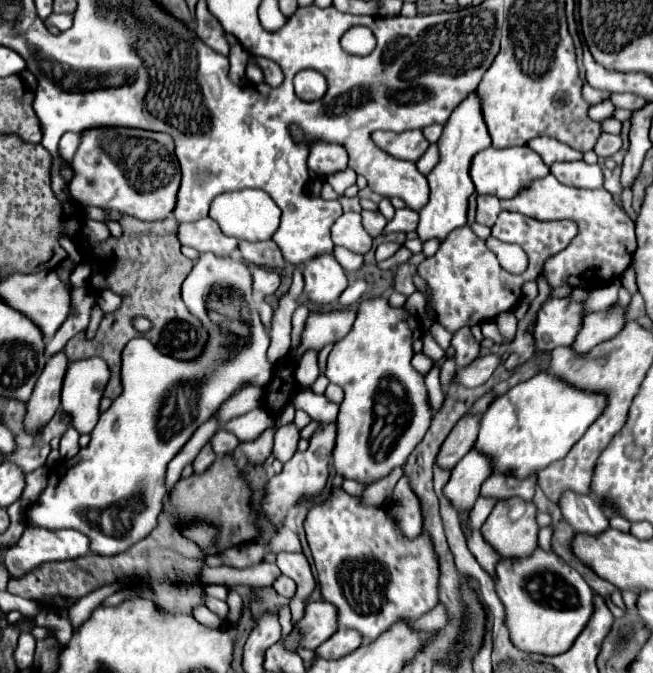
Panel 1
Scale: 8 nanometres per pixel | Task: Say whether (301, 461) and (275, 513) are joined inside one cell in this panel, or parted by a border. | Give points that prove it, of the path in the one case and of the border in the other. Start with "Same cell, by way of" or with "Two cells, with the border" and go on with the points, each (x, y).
Same cell, by way of (291, 485)

